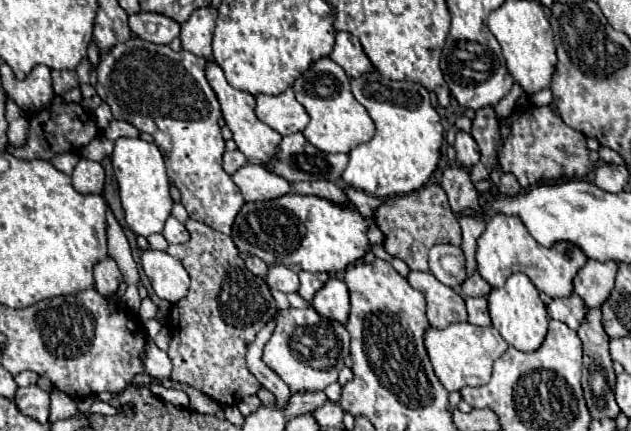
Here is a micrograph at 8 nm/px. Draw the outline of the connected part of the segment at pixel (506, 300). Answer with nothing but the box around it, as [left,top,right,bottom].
[487,273,549,353]

